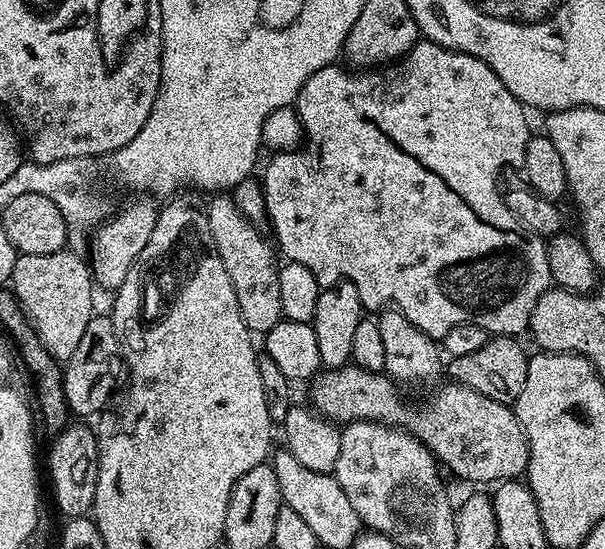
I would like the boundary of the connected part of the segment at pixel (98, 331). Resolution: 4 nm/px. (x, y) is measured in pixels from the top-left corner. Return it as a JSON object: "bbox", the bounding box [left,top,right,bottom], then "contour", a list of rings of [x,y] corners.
{"bbox":[62,313,121,415],"contour":[[[93,313],[74,356],[70,356],[70,360],[62,366],[69,411],[73,415],[98,413],[112,398],[112,389],[116,386],[116,369],[119,366],[121,369],[120,338],[111,317],[107,313]]]}

